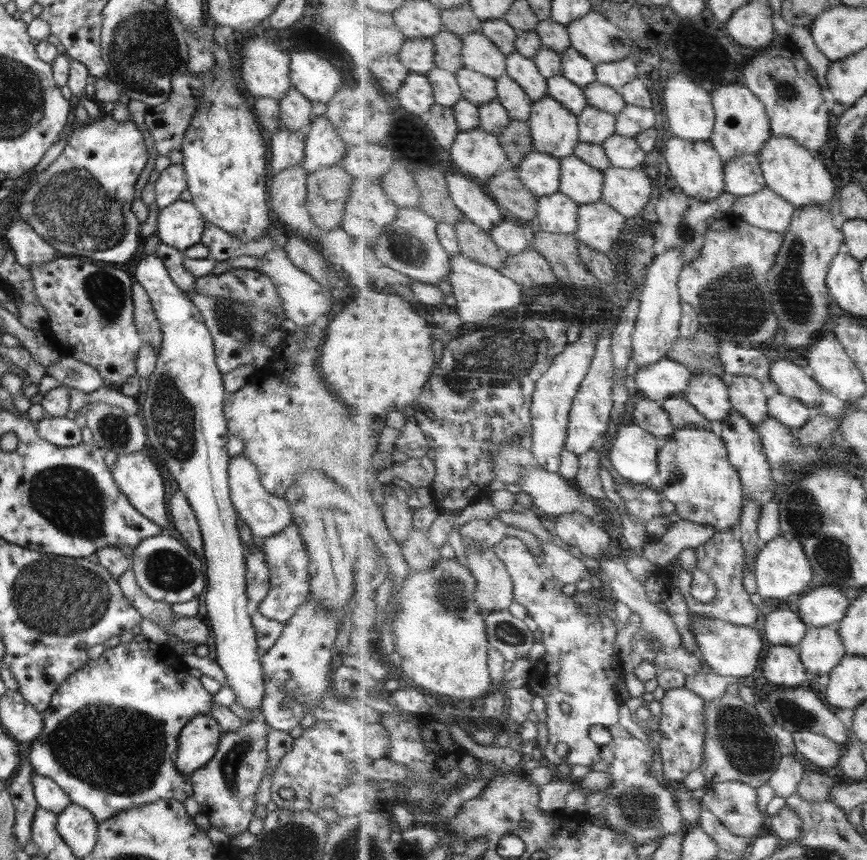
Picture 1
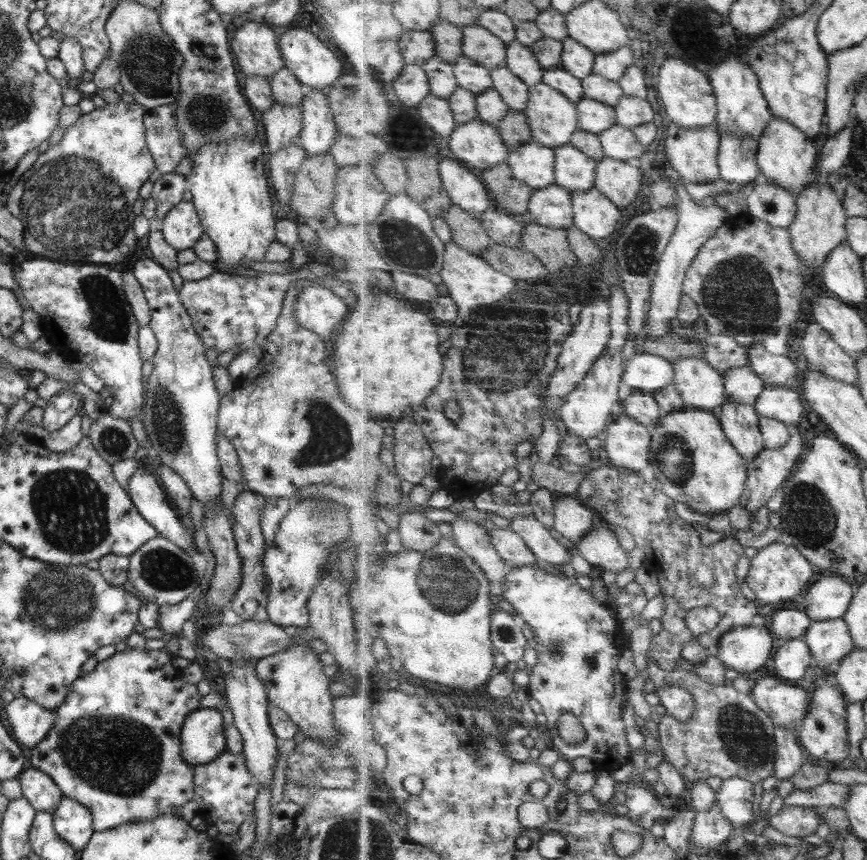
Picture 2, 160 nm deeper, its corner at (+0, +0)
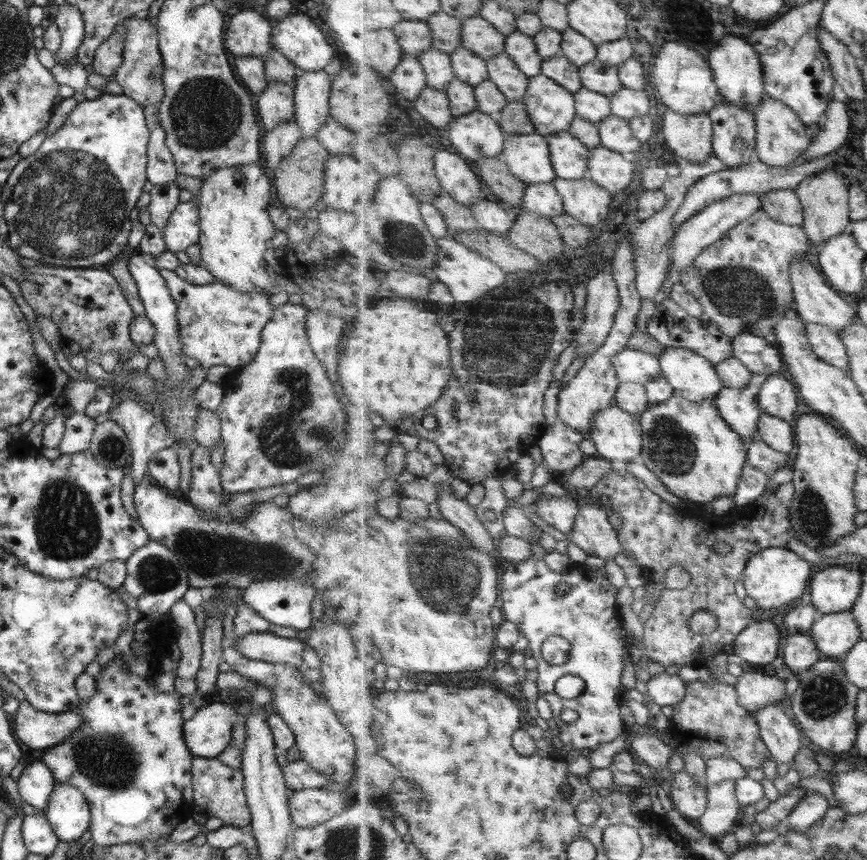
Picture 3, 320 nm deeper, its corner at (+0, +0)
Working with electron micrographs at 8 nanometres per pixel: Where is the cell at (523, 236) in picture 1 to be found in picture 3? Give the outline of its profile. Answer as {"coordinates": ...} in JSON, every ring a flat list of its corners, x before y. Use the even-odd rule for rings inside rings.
{"coordinates":[[498,199,476,202,471,206,472,213,479,221,480,229,507,238,514,223,514,212,505,210]]}

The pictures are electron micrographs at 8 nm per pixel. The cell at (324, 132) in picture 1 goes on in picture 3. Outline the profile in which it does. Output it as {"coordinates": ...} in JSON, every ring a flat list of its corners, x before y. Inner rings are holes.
{"coordinates":[[330,69,297,70,292,97,294,122,303,137,313,137,329,118]]}

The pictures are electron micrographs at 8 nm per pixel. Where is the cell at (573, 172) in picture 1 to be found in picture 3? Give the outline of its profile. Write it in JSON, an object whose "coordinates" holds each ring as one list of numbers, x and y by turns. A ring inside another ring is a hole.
{"coordinates":[[569,131,547,135,552,151,553,166,559,178,565,180,579,180,589,177,588,164,592,151,573,136]]}

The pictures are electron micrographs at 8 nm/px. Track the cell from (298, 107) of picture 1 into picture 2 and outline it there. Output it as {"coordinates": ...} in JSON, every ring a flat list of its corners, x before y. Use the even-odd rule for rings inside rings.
{"coordinates":[[284,66,276,70,268,79,272,97,275,103,281,106,300,106,302,96,308,92,293,73]]}

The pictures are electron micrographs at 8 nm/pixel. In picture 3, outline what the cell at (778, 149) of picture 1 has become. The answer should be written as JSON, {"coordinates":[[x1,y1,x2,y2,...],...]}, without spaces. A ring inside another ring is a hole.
{"coordinates":[[765,96,763,102,757,107,756,118,756,153,759,160,765,164,778,167,789,167,800,156,806,153,813,142,814,135,810,133,807,125,783,101]]}

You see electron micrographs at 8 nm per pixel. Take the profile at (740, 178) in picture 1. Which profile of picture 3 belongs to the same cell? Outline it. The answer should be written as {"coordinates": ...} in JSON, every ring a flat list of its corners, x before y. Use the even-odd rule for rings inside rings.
{"coordinates":[[724,98,708,116,714,129,714,153,729,169,759,160,756,153,756,118,749,110,743,110,743,107]]}

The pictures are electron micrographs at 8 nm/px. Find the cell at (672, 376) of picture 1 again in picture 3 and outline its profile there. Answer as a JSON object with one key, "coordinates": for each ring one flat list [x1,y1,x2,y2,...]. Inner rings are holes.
{"coordinates":[[629,347,613,357,613,364,621,382,646,385,652,378,663,375,659,356]]}

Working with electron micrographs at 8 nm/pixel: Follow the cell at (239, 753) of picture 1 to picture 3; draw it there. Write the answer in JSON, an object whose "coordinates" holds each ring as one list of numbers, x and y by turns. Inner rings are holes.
{"coordinates":[[191,755,190,783,193,802,201,808,202,815,207,818,221,819,225,825,243,830,248,827,250,812,242,789,243,777,240,770,233,770,221,764,216,758,201,758]]}

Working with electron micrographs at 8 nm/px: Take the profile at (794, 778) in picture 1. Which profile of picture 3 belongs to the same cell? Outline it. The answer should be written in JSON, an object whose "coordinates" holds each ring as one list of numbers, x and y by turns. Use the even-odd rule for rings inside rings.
{"coordinates":[[773,703,756,711,761,737,778,764,791,764,807,741,795,722,785,714,781,703]]}

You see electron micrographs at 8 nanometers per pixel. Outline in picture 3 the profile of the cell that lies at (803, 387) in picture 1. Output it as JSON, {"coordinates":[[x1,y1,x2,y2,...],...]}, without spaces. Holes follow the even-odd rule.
{"coordinates":[[750,332,733,337,732,347,732,356,743,361,752,373,769,376,779,372,783,366,784,360,778,345]]}

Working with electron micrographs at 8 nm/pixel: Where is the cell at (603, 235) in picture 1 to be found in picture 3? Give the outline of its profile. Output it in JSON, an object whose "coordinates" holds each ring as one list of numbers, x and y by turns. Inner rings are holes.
{"coordinates":[[557,177,552,182,564,200,567,213,587,226,597,226,611,212,611,194,589,177,565,180]]}

